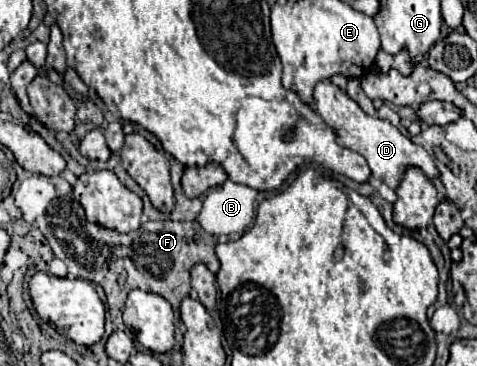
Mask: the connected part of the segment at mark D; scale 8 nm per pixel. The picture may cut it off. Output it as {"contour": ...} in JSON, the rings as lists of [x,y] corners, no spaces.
{"contour":[[[322,80],[314,86],[314,108],[324,118],[326,124],[330,124],[330,126],[334,126],[334,130],[338,130],[338,142],[342,142],[346,148],[352,148],[354,152],[362,154],[372,170],[372,176],[382,180],[390,188],[398,186],[398,182],[408,166],[418,166],[428,178],[438,176],[434,160],[422,146],[416,146],[408,136],[404,136],[388,120],[368,116],[342,88],[332,84],[330,80]]]}

